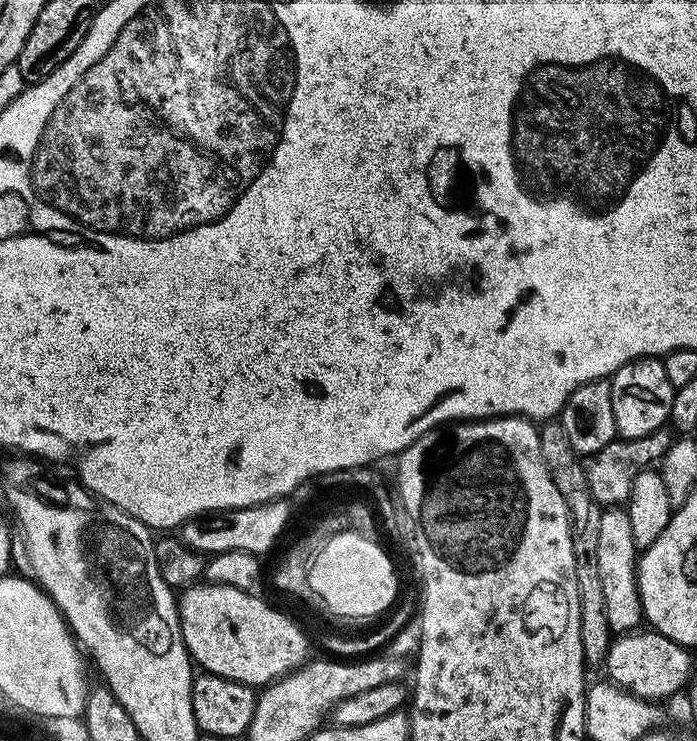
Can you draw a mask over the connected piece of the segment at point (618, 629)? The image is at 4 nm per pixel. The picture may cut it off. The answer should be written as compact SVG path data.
M620 506L605 508L600 513L602 527L598 530L598 578L602 578L602 595L606 598L606 622L613 634L637 631L644 620L644 607L640 601L640 587L636 581L638 550L631 533L630 514Z

